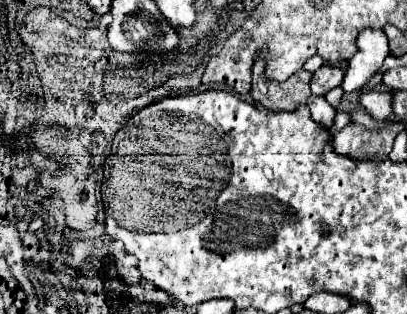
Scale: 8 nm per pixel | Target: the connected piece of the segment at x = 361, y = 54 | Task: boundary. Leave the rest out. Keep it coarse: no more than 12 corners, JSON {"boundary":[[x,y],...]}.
{"boundary":[[362,29],[340,85],[362,89],[390,55],[384,31]]}

